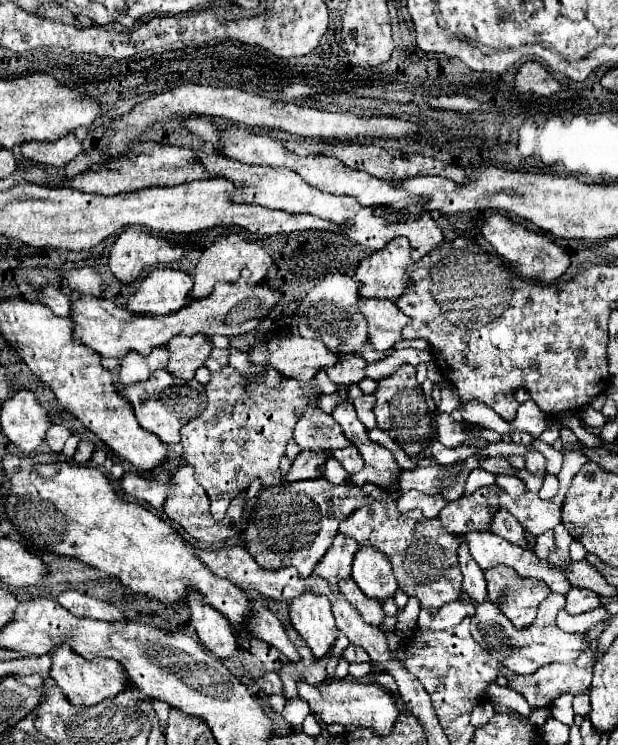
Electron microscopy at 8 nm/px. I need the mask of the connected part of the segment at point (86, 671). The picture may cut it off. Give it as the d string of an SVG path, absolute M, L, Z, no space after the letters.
M59 646L59 650L53 650L51 658L51 678L63 690L67 700L75 706L95 706L107 698L115 698L119 692L131 686L131 678L125 668L111 658L95 658L87 662L85 658L79 658L79 654L75 654L73 650L67 650L67 646Z

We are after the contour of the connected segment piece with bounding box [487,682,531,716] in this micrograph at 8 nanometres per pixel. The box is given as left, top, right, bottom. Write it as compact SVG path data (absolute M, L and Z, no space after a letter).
M493 682L493 686L489 688L489 698L493 704L503 704L515 712L519 712L521 716L529 716L531 714L531 706L527 704L527 700L517 694L515 690L511 690L509 686L499 686L497 682Z

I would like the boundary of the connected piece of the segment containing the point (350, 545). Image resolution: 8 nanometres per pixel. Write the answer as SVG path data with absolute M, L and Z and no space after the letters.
M337 534L331 550L327 550L319 566L315 566L315 574L325 578L331 586L335 586L335 590L339 590L337 588L339 578L351 576L351 562L355 554L357 554L357 542L353 538Z

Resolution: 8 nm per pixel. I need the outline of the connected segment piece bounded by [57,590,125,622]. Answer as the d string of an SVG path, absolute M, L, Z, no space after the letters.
M63 592L57 598L59 604L63 604L73 616L81 616L81 618L95 618L95 620L109 620L109 622L121 622L125 620L125 616L111 604L91 598L87 594L79 594L79 592Z

